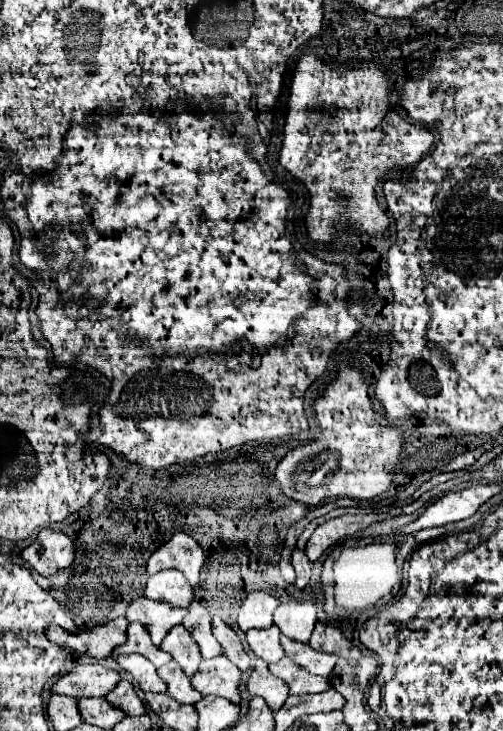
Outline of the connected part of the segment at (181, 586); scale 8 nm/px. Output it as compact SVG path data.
M165 569L149 577L145 587L145 597L161 603L169 603L171 607L189 607L193 601L193 587L185 581L183 573L175 569Z

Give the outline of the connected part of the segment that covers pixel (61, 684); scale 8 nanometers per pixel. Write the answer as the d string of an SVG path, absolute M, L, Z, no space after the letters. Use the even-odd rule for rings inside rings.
M77 665L51 685L51 693L69 697L105 697L121 681L117 671L101 665Z

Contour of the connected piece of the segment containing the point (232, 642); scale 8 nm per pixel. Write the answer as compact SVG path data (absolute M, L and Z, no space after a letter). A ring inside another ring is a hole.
M213 617L211 623L213 623L213 635L221 643L225 657L229 657L229 661L233 661L241 671L247 671L249 669L249 655L243 649L243 643L239 641L237 633L219 617Z

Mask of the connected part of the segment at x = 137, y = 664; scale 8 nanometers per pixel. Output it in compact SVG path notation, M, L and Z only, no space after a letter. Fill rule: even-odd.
M131 653L131 655L119 655L117 663L129 671L133 675L133 679L137 681L141 691L151 691L151 693L165 693L165 683L161 681L161 677L157 675L155 667L151 661L147 661L145 657L141 657L139 653Z

